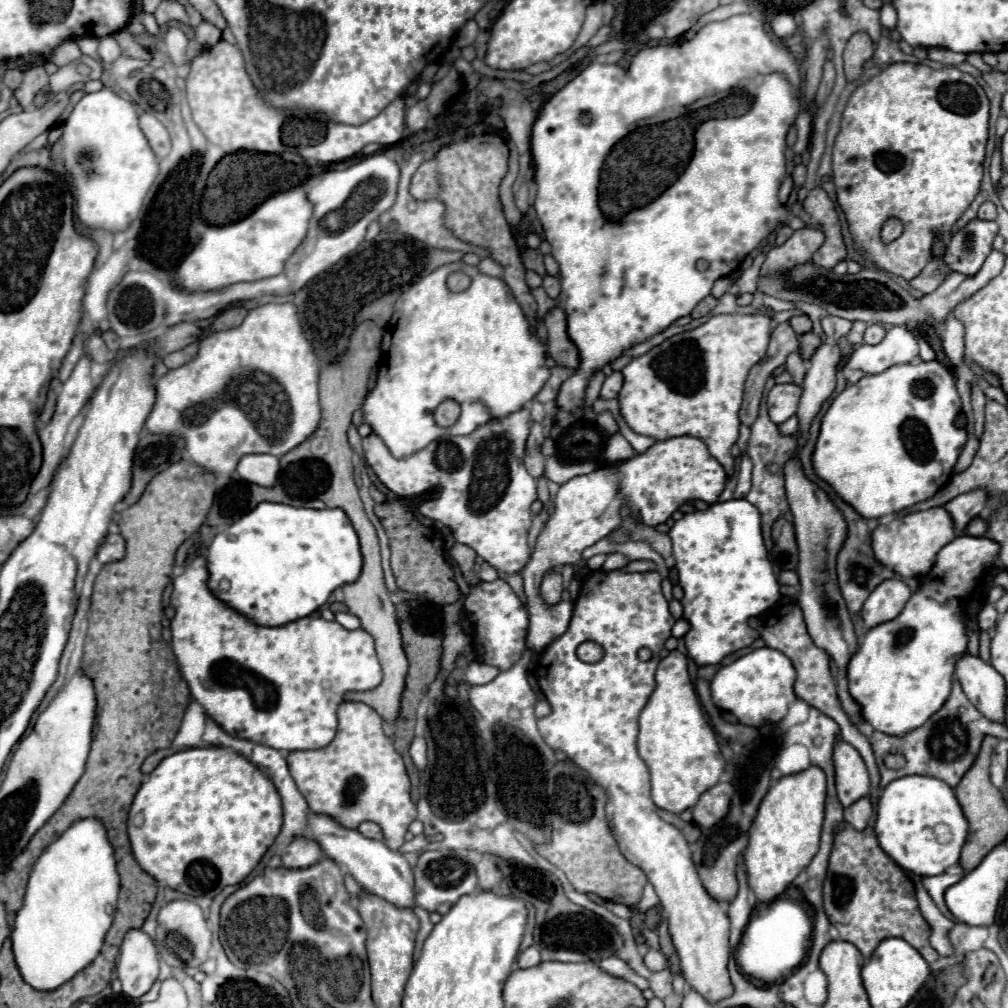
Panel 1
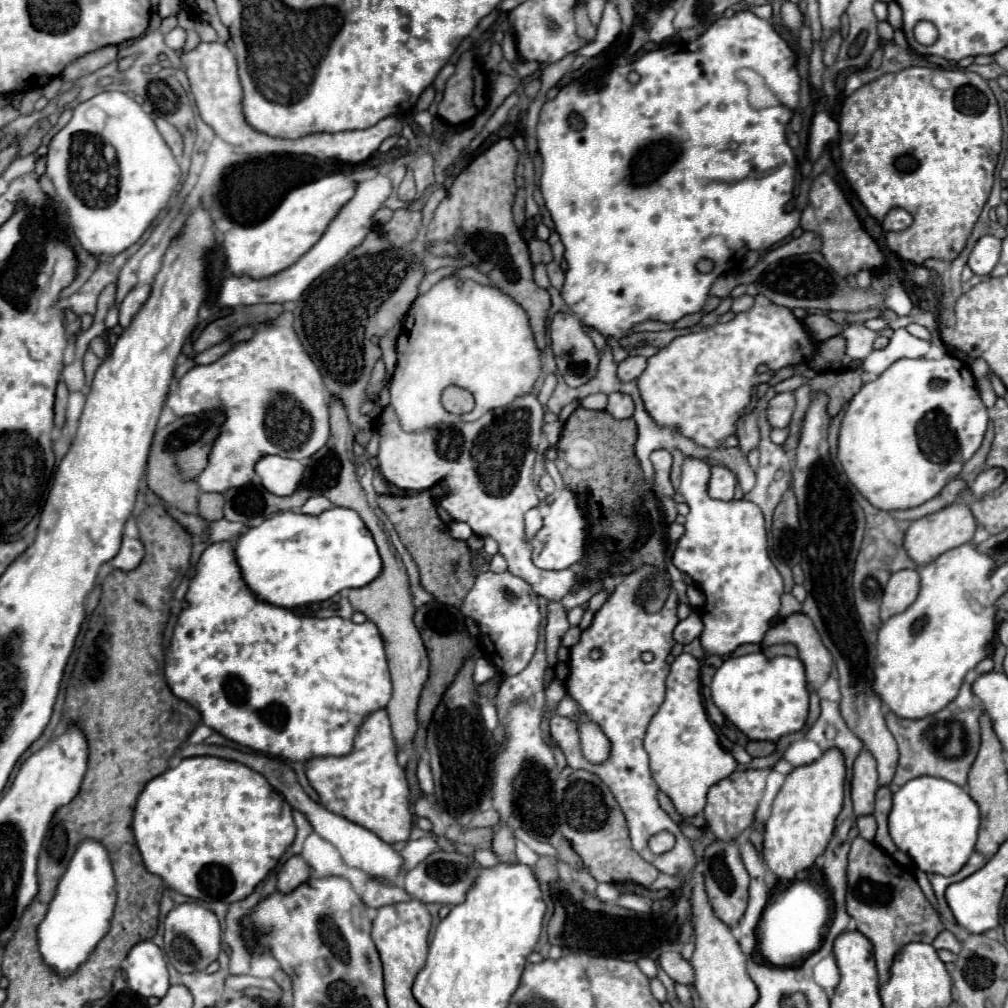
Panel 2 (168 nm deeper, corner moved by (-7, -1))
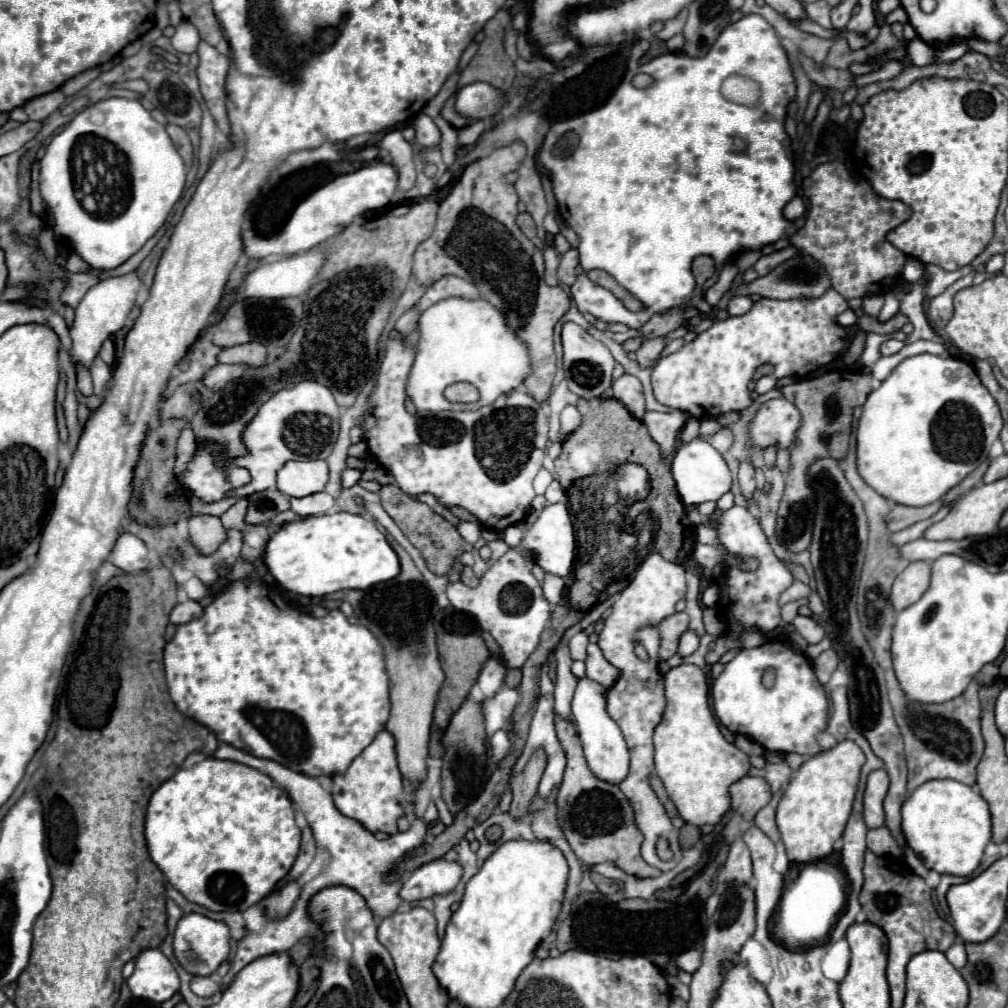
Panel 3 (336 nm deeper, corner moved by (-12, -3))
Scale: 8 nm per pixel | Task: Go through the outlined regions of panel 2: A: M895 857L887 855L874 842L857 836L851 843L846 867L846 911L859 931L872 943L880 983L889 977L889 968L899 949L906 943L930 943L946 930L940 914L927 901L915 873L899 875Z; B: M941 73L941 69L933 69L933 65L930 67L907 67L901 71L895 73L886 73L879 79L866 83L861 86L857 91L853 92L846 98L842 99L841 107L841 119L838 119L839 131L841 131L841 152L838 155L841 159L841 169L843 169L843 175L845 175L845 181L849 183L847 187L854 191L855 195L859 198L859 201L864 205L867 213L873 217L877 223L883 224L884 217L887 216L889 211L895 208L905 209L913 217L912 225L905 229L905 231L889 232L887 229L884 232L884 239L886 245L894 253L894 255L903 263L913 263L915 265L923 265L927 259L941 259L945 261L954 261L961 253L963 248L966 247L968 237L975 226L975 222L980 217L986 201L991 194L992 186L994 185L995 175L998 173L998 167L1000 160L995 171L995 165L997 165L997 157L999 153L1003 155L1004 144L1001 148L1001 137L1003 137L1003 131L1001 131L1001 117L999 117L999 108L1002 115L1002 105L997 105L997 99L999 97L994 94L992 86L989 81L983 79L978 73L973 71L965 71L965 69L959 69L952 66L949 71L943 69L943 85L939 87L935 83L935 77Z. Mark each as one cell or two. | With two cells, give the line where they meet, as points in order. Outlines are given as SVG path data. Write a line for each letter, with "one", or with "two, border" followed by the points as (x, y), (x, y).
A: one
B: one

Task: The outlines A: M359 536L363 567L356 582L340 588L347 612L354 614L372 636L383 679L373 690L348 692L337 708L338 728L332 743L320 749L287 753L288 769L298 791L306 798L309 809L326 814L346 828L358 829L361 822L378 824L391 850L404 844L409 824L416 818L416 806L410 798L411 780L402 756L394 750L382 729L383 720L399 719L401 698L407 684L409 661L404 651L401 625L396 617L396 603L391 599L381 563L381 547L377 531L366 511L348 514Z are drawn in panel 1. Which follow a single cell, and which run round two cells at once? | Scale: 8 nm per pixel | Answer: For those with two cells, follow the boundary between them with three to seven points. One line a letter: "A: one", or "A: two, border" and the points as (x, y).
A: two, border (345, 701), (354, 700), (367, 703), (382, 720)

